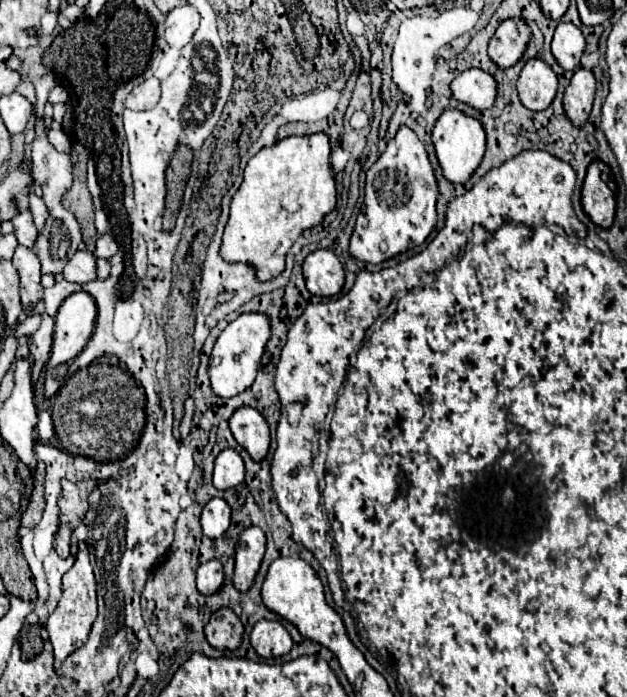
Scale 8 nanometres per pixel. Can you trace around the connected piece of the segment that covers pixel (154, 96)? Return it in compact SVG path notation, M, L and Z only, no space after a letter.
M147 78L143 84L133 88L125 100L125 108L129 110L149 110L159 102L161 90L157 78Z

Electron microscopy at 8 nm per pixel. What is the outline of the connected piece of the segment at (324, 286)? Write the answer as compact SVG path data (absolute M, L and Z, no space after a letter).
M315 250L311 252L305 262L305 284L307 290L313 296L319 298L329 298L341 292L345 284L345 274L339 258L335 256L333 250Z

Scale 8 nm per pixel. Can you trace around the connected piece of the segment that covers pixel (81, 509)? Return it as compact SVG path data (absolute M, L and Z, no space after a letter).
M61 480L61 488L63 494L59 496L59 528L55 534L55 552L61 558L69 556L69 538L71 532L75 530L77 522L81 522L81 514L85 514L85 510L89 508L89 502L85 502L89 490L93 490L93 486L97 486L95 480L81 480L81 482L69 482L69 480Z

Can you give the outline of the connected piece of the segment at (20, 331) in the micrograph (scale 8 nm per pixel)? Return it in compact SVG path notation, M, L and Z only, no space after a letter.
M31 314L29 318L25 318L21 322L21 326L17 328L17 336L23 336L23 334L33 334L41 324L41 314Z

